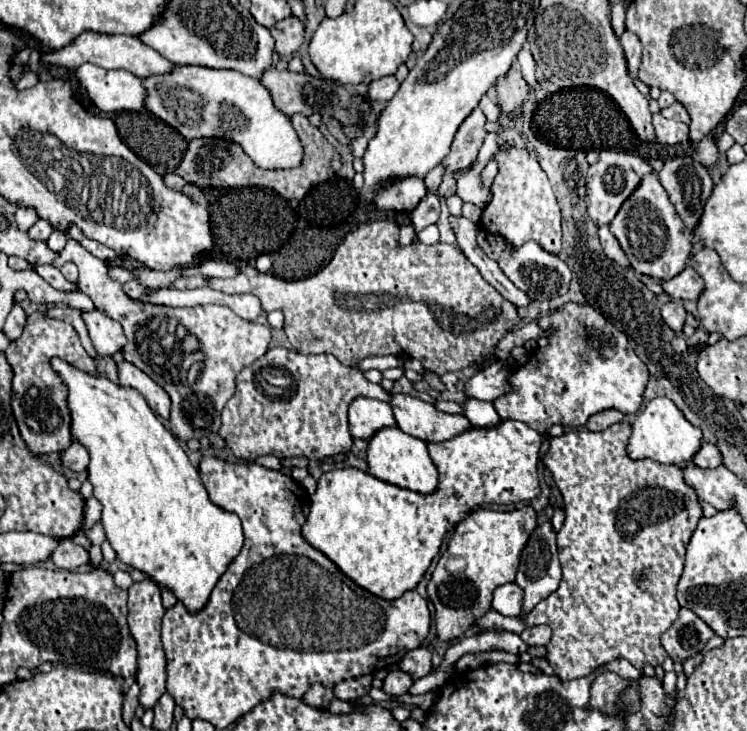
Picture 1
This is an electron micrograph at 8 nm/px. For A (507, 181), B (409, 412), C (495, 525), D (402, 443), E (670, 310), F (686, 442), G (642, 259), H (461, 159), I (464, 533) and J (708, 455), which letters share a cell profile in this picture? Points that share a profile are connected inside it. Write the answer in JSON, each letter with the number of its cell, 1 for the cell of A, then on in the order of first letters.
{"A":1,"B":2,"C":3,"D":4,"E":5,"F":6,"G":7,"H":8,"I":3,"J":9}

